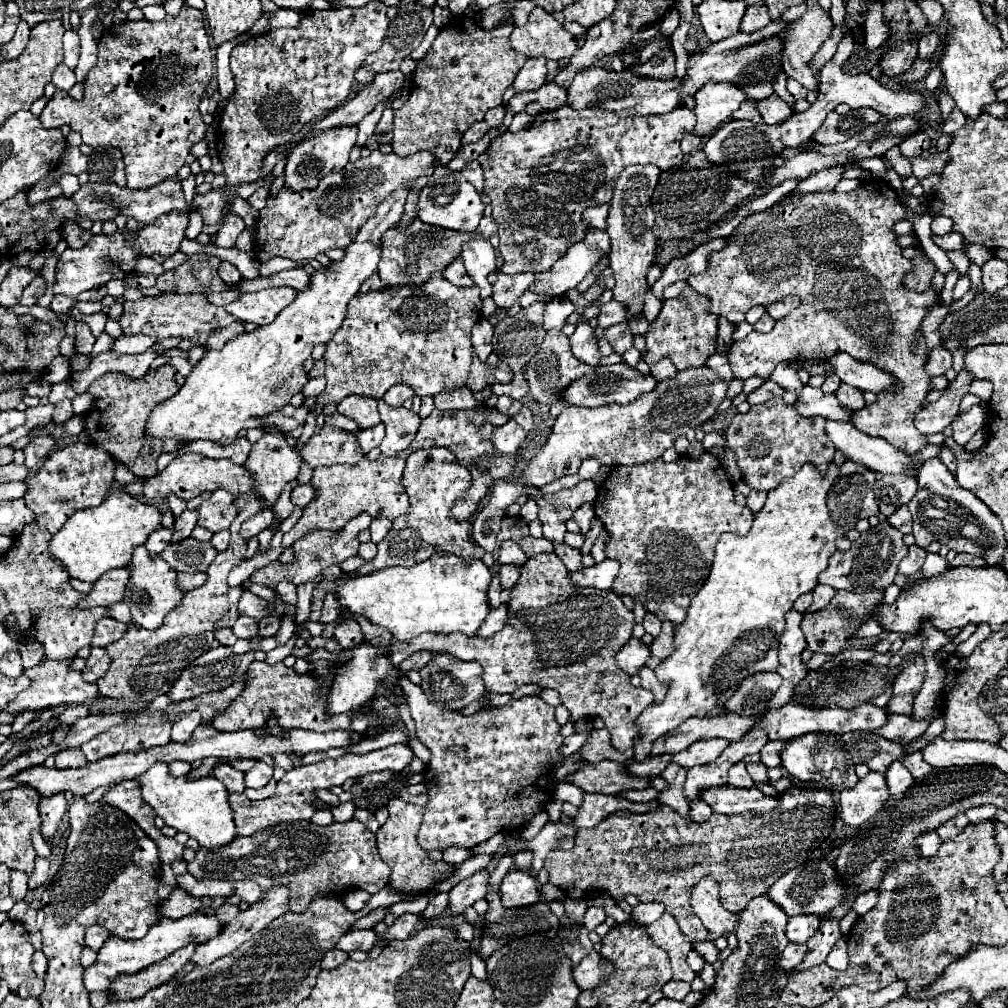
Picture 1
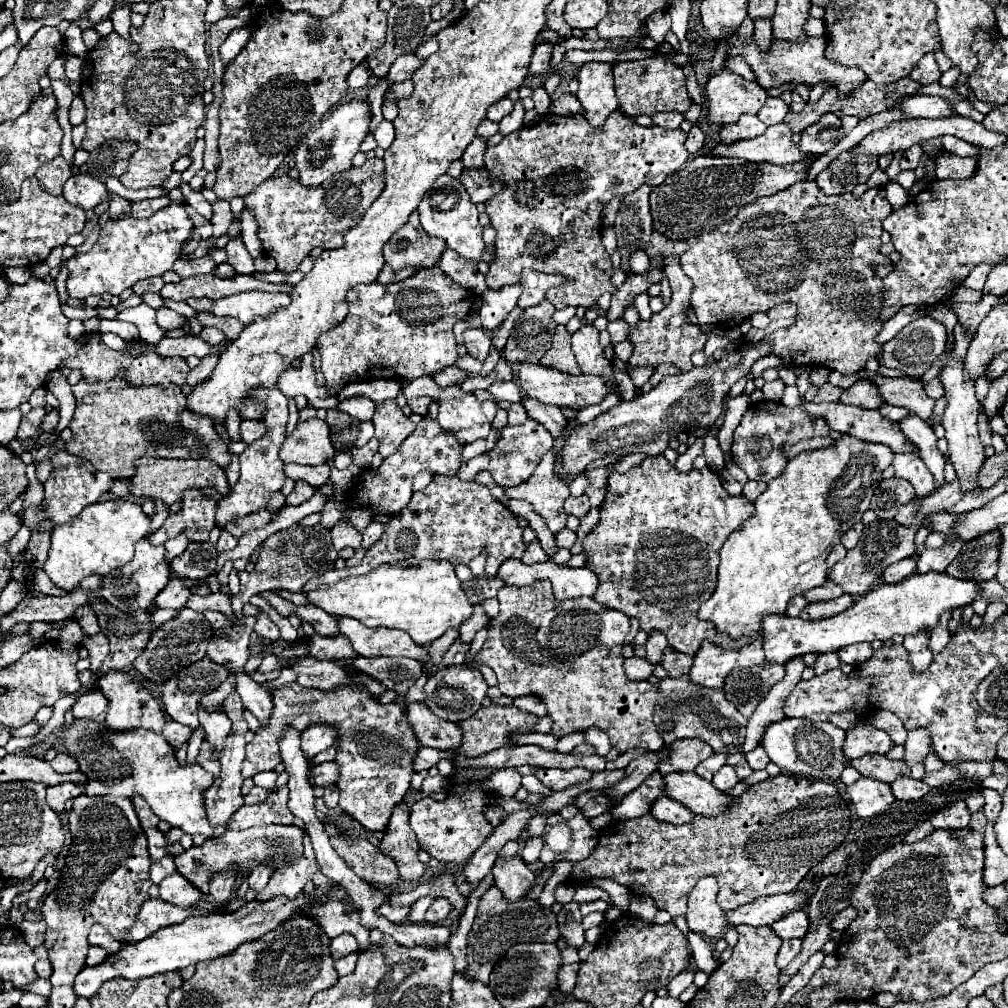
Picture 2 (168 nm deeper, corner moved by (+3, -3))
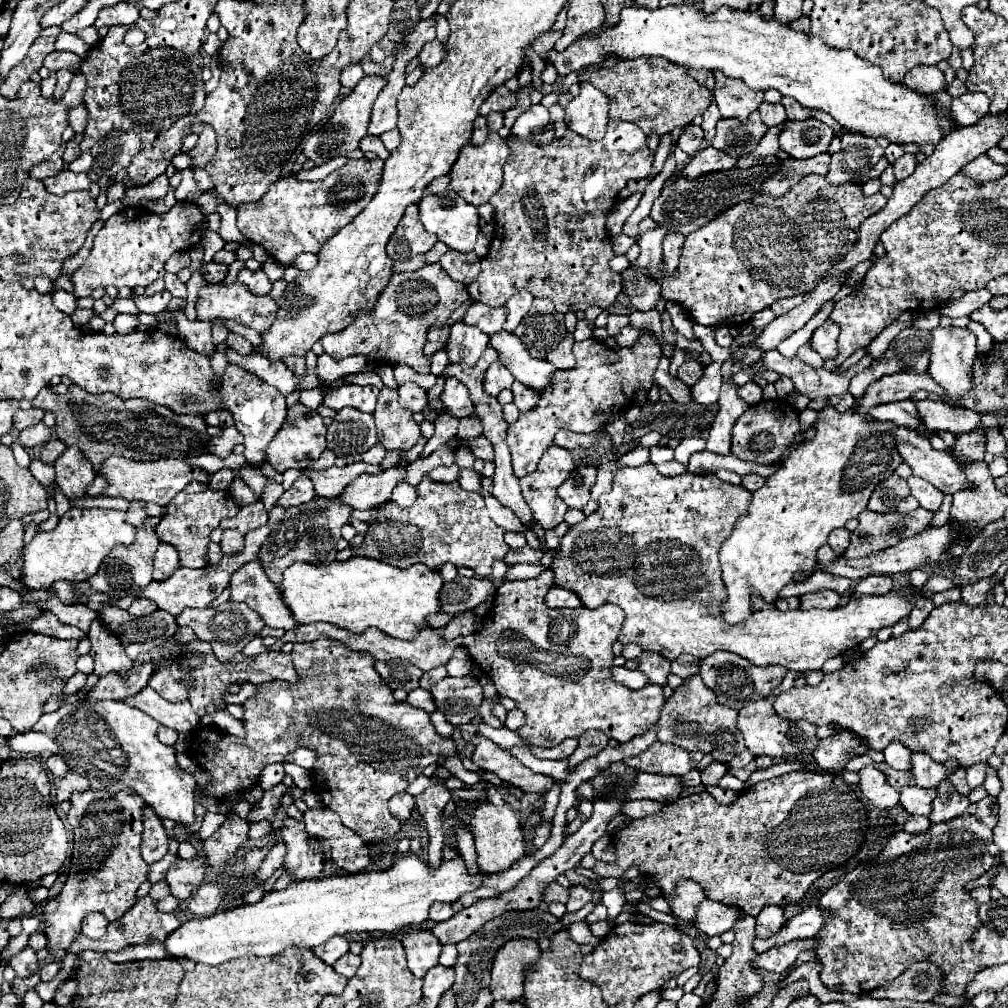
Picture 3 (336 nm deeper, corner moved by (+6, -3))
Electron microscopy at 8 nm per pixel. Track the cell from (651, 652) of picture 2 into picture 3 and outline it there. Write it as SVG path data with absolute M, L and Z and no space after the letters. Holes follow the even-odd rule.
M643 652L639 658L639 670L647 676L649 684L657 686L667 686L667 676L671 674L671 664L669 660L663 660L661 656L653 652Z

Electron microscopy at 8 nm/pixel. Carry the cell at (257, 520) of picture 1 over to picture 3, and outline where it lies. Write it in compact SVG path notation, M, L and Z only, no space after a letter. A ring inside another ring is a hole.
M257 500L253 504L243 506L235 518L221 520L221 528L231 528L231 530L239 530L241 534L247 534L247 532L267 524L267 520L269 520L269 514L267 514L263 502Z

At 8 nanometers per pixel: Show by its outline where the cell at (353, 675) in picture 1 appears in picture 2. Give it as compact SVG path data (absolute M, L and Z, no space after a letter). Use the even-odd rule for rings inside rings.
M312 724L302 732L302 750L306 758L314 758L338 738L338 730L330 724Z

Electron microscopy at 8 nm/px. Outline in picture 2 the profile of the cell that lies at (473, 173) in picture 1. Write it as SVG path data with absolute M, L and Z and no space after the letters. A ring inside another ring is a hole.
M472 140L470 148L466 148L464 156L462 156L462 164L464 164L464 172L470 168L484 168L484 150L486 150L486 140Z

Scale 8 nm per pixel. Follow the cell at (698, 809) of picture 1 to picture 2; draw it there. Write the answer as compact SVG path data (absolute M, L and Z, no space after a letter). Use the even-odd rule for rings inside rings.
M668 796L656 800L652 804L652 810L650 812L656 816L656 820L666 820L670 824L688 824L696 816L690 808L686 808L684 804L676 802L676 800L668 798Z

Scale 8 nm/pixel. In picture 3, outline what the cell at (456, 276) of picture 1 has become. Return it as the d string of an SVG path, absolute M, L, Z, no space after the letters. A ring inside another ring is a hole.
M449 250L441 258L441 266L453 280L457 280L461 284L473 284L479 274L479 258L475 252L463 254L463 252Z

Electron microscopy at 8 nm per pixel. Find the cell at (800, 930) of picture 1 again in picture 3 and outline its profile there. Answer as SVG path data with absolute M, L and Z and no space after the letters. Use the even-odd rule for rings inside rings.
M765 906L759 916L757 916L757 926L755 926L755 936L757 938L767 938L775 932L779 932L779 928L783 928L785 924L785 916L783 916L783 908L779 906Z

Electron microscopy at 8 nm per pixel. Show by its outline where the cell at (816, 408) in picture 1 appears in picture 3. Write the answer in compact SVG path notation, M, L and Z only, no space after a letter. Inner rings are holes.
M875 420L875 428L879 428L881 432L891 432L891 434L895 436L895 440L897 440L897 450L899 450L899 454L901 454L903 460L913 468L913 474L919 476L919 478L929 480L929 482L931 482L935 488L939 488L943 494L955 494L955 492L959 492L959 490L963 490L963 488L971 488L971 482L967 480L965 472L955 464L955 460L951 458L949 450L941 450L941 452L939 452L939 450L931 448L927 436L921 436L921 434L917 434L915 430L911 432L911 430L907 430L907 428L899 428L899 426L893 426L893 424L887 424L887 422L877 422L877 420Z

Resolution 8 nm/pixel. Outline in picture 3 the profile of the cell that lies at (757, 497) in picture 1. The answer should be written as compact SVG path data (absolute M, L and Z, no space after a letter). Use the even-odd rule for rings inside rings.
M745 474L745 476L743 476L743 482L741 482L741 486L747 488L749 492L755 492L755 490L761 488L763 484L765 484L765 478L759 476L759 474Z

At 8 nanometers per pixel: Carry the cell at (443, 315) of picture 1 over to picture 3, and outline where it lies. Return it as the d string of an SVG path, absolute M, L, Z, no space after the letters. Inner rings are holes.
M427 264L415 272L399 272L399 274L393 274L389 286L385 288L385 292L381 292L371 314L359 312L357 320L351 326L347 326L345 330L341 330L337 334L323 336L321 344L323 344L325 352L335 360L361 354L361 356L371 356L373 364L409 364L413 370L427 374L429 364L431 364L431 360L423 356L423 346L427 342L427 330L433 326L445 326L447 318L467 300L469 300L467 286L451 280L447 276L447 272L443 272L441 264Z

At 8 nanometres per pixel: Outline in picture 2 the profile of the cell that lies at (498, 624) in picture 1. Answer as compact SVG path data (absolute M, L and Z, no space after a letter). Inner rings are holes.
M456 638L454 644L448 648L448 652L444 654L442 662L438 668L444 668L444 666L458 666L458 664L464 664L464 654L470 650L470 642L466 644L462 638Z

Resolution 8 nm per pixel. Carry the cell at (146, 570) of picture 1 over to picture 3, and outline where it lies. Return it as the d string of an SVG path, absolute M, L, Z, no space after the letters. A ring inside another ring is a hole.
M147 516L147 520L143 522L143 526L137 528L137 536L135 542L131 546L123 546L123 544L115 544L113 550L109 552L107 558L103 558L103 564L99 566L97 574L93 574L89 578L91 588L99 588L99 592L107 592L109 596L127 596L131 592L141 592L143 588L147 588L147 584L153 580L151 578L151 570L153 570L153 554L159 546L159 540L153 532L155 524L161 520L161 516Z

